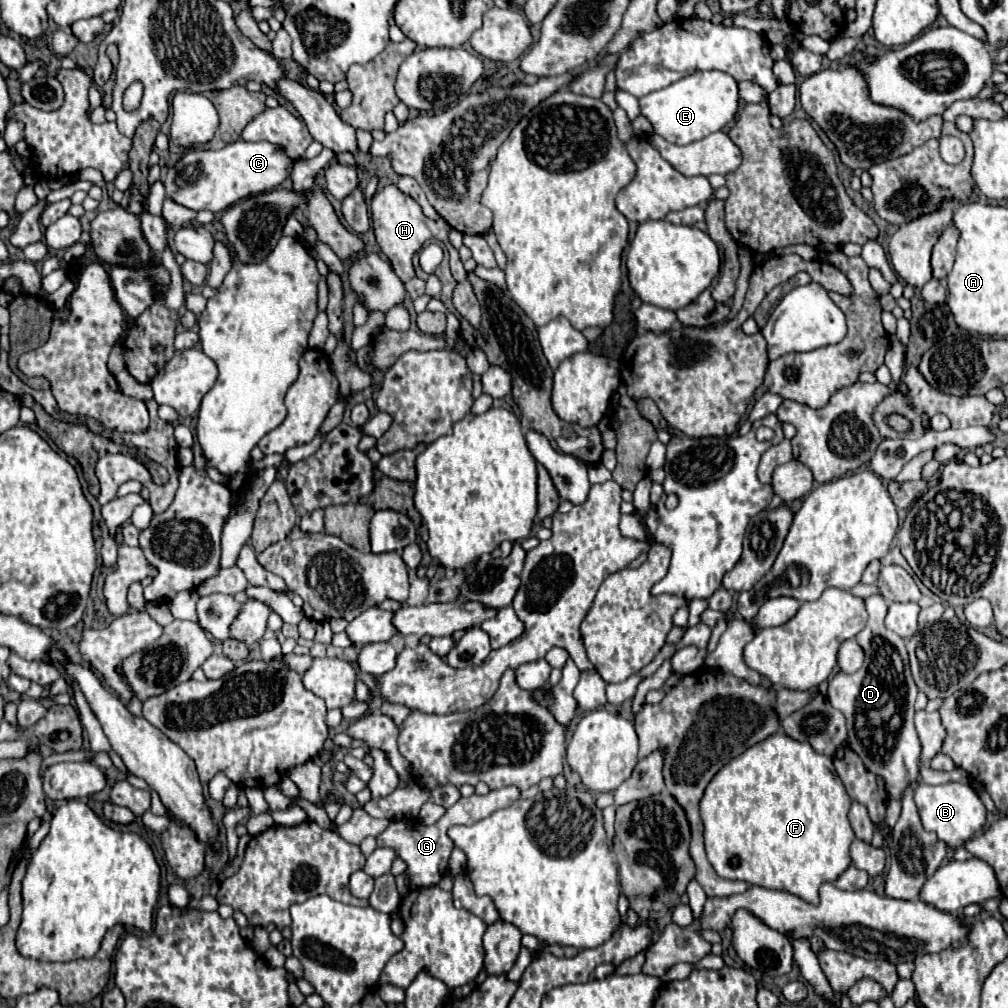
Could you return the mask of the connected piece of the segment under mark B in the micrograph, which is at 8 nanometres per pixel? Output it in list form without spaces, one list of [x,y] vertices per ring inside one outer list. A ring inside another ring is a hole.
[[[918,782],[914,786],[914,802],[918,806],[918,814],[922,818],[922,824],[928,832],[934,832],[940,840],[944,840],[950,848],[962,846],[966,840],[970,840],[974,834],[978,834],[986,824],[986,808],[972,786],[960,784],[960,782],[948,782],[930,786],[924,782]]]

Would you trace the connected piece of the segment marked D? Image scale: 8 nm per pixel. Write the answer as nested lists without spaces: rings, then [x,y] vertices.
[[[866,598],[868,624],[856,636],[856,642],[866,652],[864,666],[854,674],[838,672],[828,686],[830,704],[846,716],[848,724],[848,744],[862,758],[864,766],[880,774],[886,780],[886,790],[890,798],[902,798],[908,784],[918,780],[920,770],[920,740],[914,728],[914,702],[918,688],[910,674],[906,640],[886,630],[886,602],[884,598]]]

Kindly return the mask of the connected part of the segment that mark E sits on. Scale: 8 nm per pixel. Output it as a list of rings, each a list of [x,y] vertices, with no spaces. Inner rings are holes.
[[[720,70],[686,75],[688,74],[680,74],[680,78],[672,82],[674,84],[640,98],[642,114],[652,122],[654,132],[680,146],[722,130],[728,122],[734,120],[738,112],[738,82],[732,76]]]

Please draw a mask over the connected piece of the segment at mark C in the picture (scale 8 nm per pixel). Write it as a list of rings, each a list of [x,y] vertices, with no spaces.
[[[236,140],[220,150],[188,150],[178,164],[168,170],[164,186],[168,198],[190,210],[222,212],[250,194],[278,188],[286,178],[290,178],[294,164],[296,160],[272,142]]]

